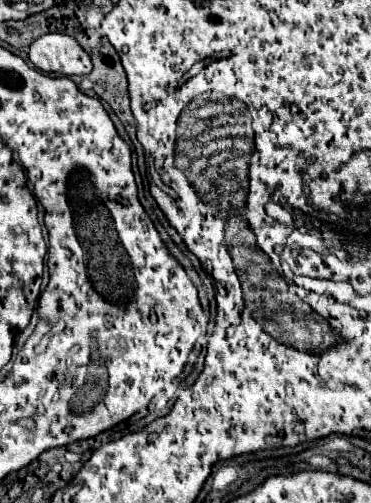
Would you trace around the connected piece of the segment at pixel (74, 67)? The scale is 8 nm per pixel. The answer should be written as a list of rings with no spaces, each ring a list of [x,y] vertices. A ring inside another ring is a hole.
[[[47,33],[35,39],[29,47],[31,63],[55,75],[87,75],[93,69],[91,55],[77,43],[75,37],[65,33]]]

